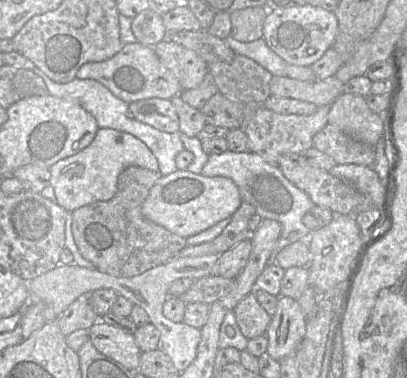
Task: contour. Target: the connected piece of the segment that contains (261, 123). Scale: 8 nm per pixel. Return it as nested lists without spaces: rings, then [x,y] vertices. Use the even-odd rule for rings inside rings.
[[[324,105],[312,115],[283,115],[264,106],[258,106],[256,113],[244,127],[248,147],[251,152],[261,156],[270,164],[278,164],[279,158],[286,153],[303,154],[313,147],[314,136],[328,125],[328,113],[331,105]]]

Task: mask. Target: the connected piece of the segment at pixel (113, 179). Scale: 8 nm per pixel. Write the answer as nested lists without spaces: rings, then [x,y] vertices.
[[[100,128],[93,141],[78,153],[59,160],[50,170],[50,186],[55,192],[56,203],[66,211],[95,201],[107,201],[117,191],[119,174],[129,166],[138,166],[151,171],[159,171],[159,163],[149,147],[134,135],[112,128]]]

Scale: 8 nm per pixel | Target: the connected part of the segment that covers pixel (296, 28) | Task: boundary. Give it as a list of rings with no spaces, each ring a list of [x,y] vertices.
[[[310,4],[275,9],[265,18],[263,39],[268,47],[286,61],[297,66],[311,66],[332,47],[338,34],[334,12]]]

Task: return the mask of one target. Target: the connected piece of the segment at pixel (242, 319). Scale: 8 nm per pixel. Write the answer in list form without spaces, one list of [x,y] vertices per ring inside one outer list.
[[[253,292],[245,296],[233,311],[237,324],[247,339],[265,335],[272,316],[259,304]]]

